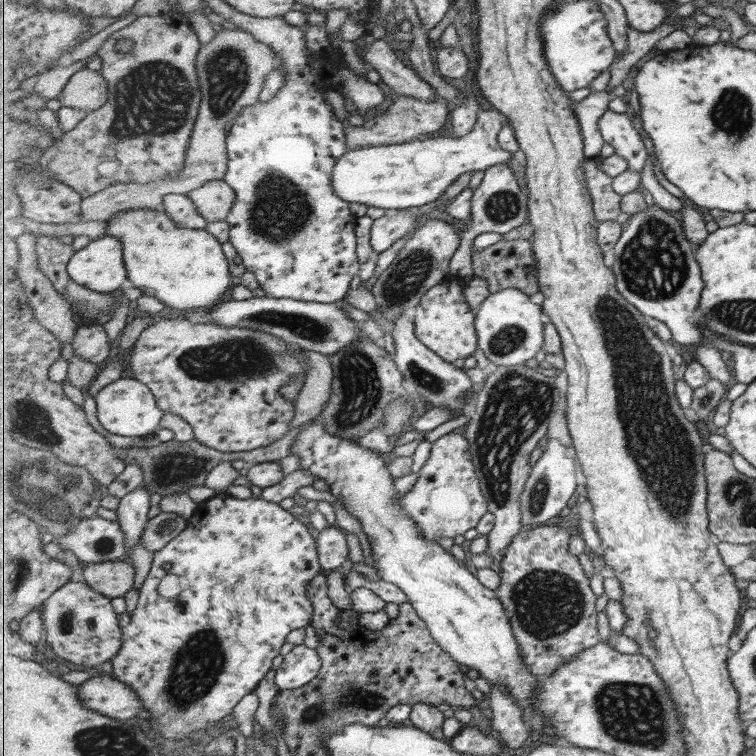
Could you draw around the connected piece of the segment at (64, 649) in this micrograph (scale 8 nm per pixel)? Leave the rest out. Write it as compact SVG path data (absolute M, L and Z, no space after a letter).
M78 577L44 602L42 615L46 640L60 658L74 665L89 668L99 666L108 660L112 661L120 653L124 644L124 632L119 626L119 618L113 610L111 599L93 590Z

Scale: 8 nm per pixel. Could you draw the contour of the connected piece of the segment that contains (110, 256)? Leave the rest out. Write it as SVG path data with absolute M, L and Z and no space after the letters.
M107 235L91 240L68 262L68 273L77 284L99 293L119 290L128 278L120 238Z

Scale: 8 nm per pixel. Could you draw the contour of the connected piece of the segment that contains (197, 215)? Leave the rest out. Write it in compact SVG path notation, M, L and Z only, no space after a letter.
M169 193L164 196L163 210L181 227L203 230L208 219L197 210L193 199L186 194Z

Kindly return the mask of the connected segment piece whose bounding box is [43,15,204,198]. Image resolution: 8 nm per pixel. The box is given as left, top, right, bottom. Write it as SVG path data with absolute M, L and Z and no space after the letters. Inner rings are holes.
M143 15L141 17L137 17L135 21L133 21L131 24L127 25L126 27L123 27L122 29L119 29L118 31L115 31L114 33L111 33L109 37L107 37L103 44L97 49L98 57L103 61L103 68L102 68L102 75L107 79L107 82L109 83L109 96L108 96L108 102L98 110L95 110L93 112L89 113L89 116L85 117L73 130L70 130L66 132L61 141L57 141L55 145L51 145L49 149L45 152L43 155L44 159L46 160L46 168L50 173L53 173L53 179L54 179L54 173L61 174L62 178L57 180L61 182L62 184L67 184L67 186L71 186L77 194L81 194L81 196L88 197L89 195L95 194L97 191L103 190L105 187L108 187L109 185L112 185L113 183L118 183L118 182L136 182L136 183L150 183L150 182L155 182L158 181L159 179L167 180L170 176L177 176L179 174L179 170L183 168L183 164L186 162L187 158L187 152L188 148L190 145L190 141L192 138L192 132L194 129L194 126L196 125L196 120L197 117L199 116L199 113L201 111L201 102L204 100L202 98L202 92L200 89L200 82L198 79L198 74L197 74L197 67L196 67L196 58L199 52L199 49L201 48L201 42L199 42L199 38L197 38L197 34L191 30L191 24L189 22L181 22L181 20L177 20L175 16L148 16L148 15ZM123 36L129 36L129 38L134 38L135 42L137 44L135 45L134 50L131 52L127 52L127 54L119 54L119 52L115 52L115 44L117 44L117 40L119 38L123 38Z

